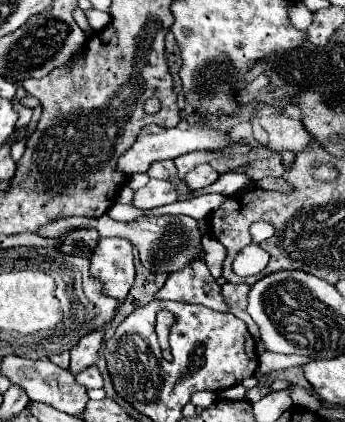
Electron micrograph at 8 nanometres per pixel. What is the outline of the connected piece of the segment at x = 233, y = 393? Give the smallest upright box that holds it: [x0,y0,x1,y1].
[218,384,246,400]

